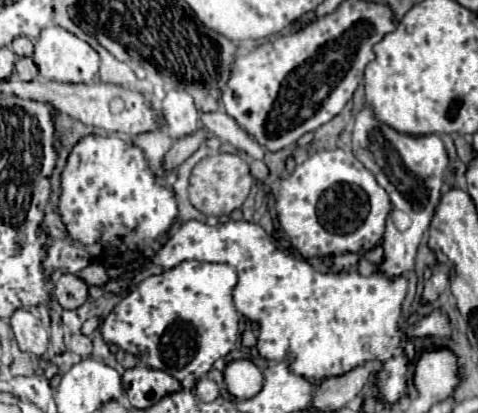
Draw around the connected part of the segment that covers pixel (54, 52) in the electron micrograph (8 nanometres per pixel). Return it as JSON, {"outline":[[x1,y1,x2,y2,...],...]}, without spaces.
{"outline":[[45,27,39,33,33,49,33,61,39,69,41,79,61,83,89,83,99,69,99,55,89,47,89,43,77,39,61,27]]}

